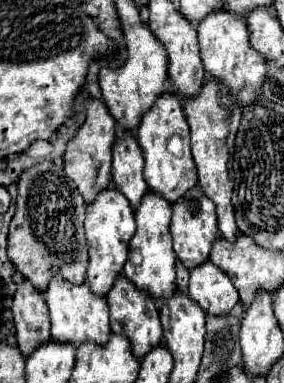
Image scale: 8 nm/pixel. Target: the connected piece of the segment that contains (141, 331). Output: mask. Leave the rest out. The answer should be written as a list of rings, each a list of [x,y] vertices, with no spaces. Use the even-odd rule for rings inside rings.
[[[118,275],[112,289],[106,295],[108,307],[110,307],[110,327],[114,333],[124,333],[132,343],[132,353],[136,359],[142,359],[154,345],[162,341],[162,325],[158,317],[158,309],[152,301],[152,297],[146,291],[140,291],[132,281],[128,281],[124,275]]]

